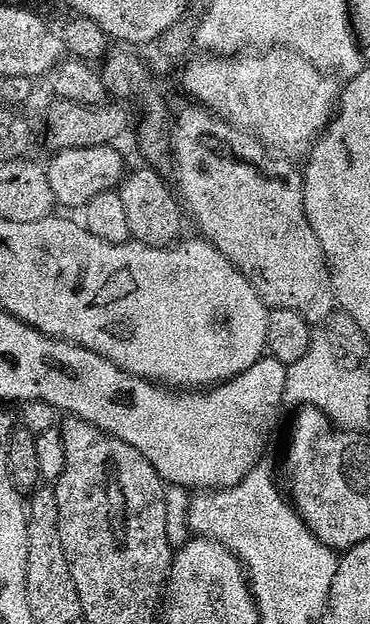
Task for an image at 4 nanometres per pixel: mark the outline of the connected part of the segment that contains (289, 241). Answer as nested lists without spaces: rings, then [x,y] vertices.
[[[204,107],[185,109],[176,114],[173,127],[173,160],[177,169],[175,189],[184,208],[197,220],[204,240],[214,245],[253,285],[270,310],[297,312],[310,323],[325,321],[335,310],[333,279],[325,264],[325,252],[305,214],[305,195],[300,184],[288,185],[277,177],[268,177],[257,165],[240,161],[221,150],[221,145],[237,145],[243,136],[238,126],[210,113]]]

